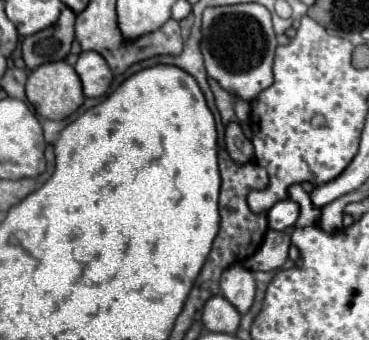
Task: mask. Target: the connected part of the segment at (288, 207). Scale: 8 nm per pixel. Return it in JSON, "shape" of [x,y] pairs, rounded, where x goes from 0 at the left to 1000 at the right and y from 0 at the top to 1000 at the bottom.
{"shape":[[[780,582],[780,588],[748,594],[726,618],[726,659],[737,676],[775,676],[802,659],[808,635],[813,635],[813,606]]]}

